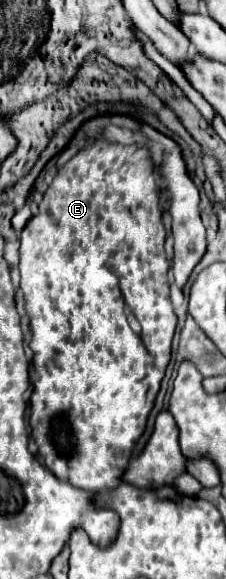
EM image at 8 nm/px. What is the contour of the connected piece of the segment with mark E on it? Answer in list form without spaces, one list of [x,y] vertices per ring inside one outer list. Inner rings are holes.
[[[92,142],[86,148],[80,148],[78,154],[74,154],[56,174],[56,178],[50,182],[42,202],[38,204],[38,212],[28,220],[28,224],[22,230],[22,246],[20,246],[20,288],[26,294],[26,310],[30,314],[30,326],[32,326],[32,340],[30,348],[34,352],[34,370],[38,372],[38,382],[34,384],[34,392],[30,398],[32,406],[32,416],[30,416],[30,428],[32,428],[32,438],[38,444],[38,454],[44,458],[44,464],[60,478],[66,480],[68,484],[88,490],[88,492],[104,492],[112,490],[120,484],[122,472],[130,460],[132,448],[140,434],[144,432],[146,418],[154,406],[155,399],[160,390],[161,381],[165,376],[166,368],[170,362],[170,344],[172,336],[176,330],[176,314],[170,302],[170,284],[168,284],[168,260],[164,252],[164,240],[166,240],[166,228],[162,224],[162,214],[160,214],[160,196],[158,196],[158,186],[154,178],[154,164],[150,160],[150,154],[146,148],[140,148],[136,144],[124,146],[116,142]],[[132,308],[134,316],[138,318],[142,332],[140,340],[132,332],[126,320],[126,310]]]

